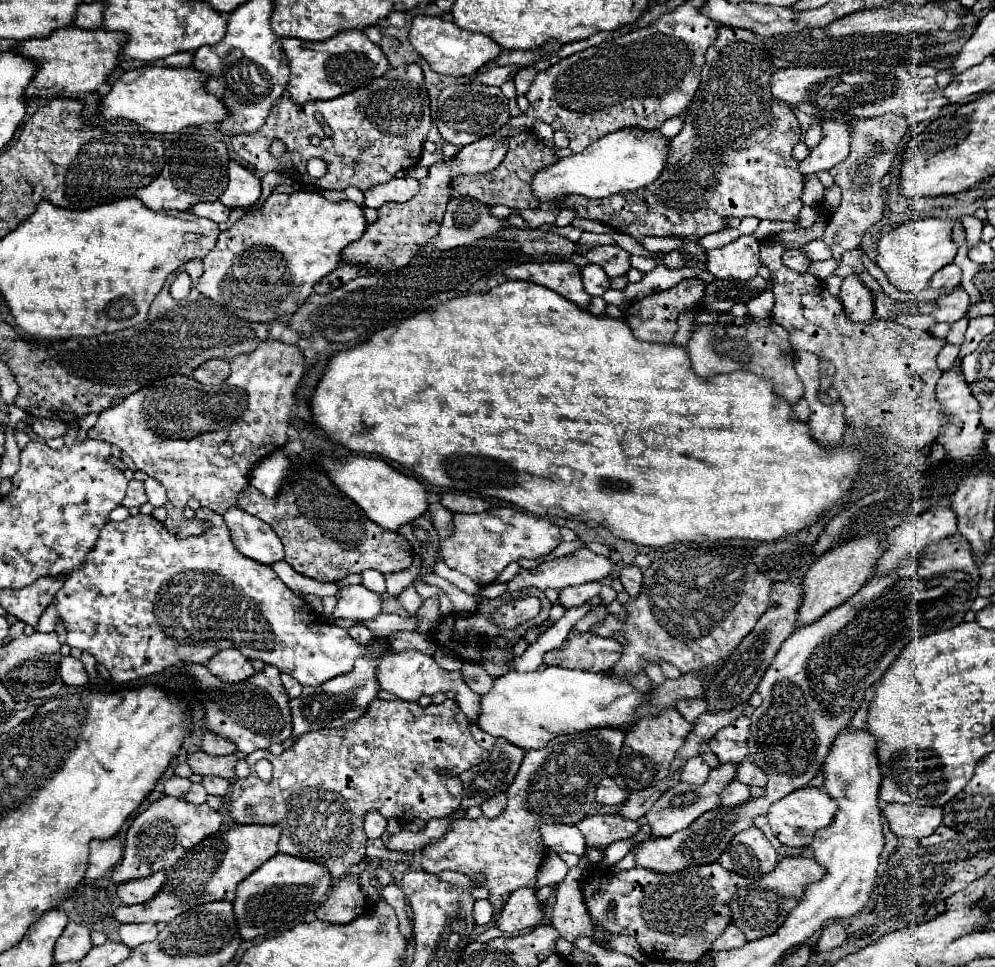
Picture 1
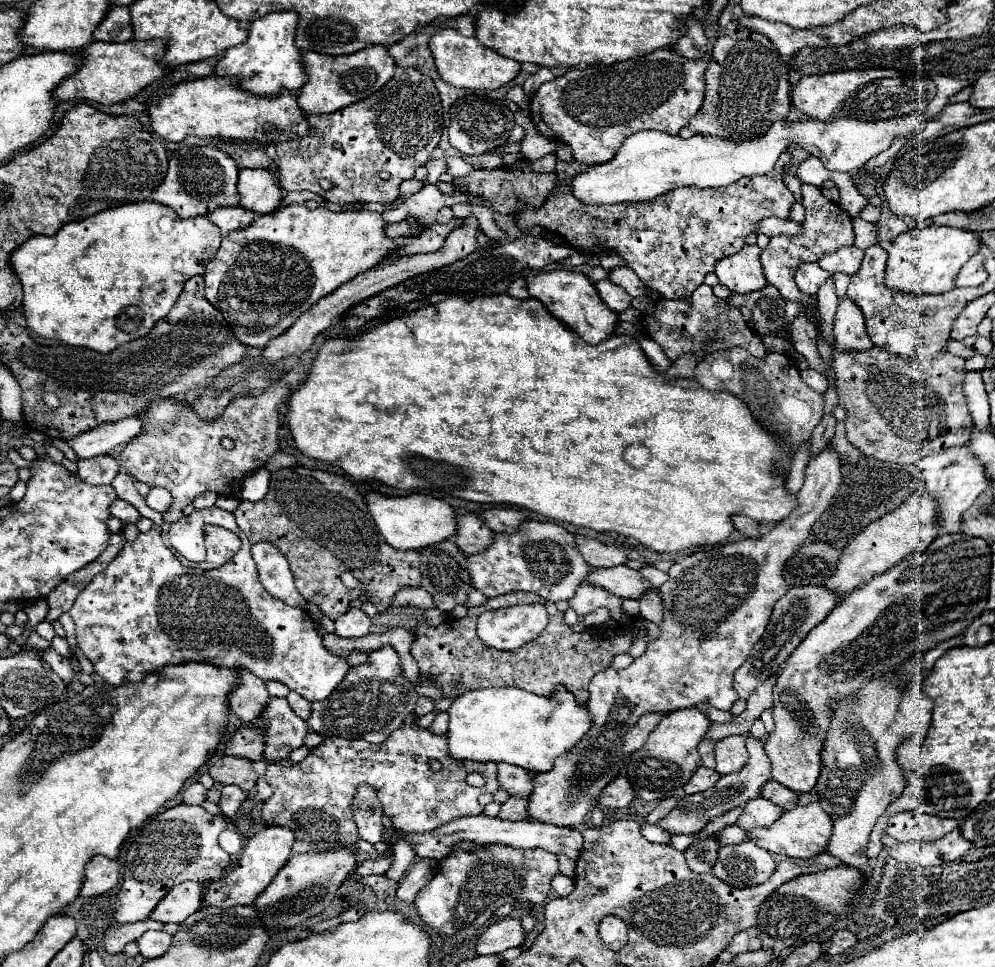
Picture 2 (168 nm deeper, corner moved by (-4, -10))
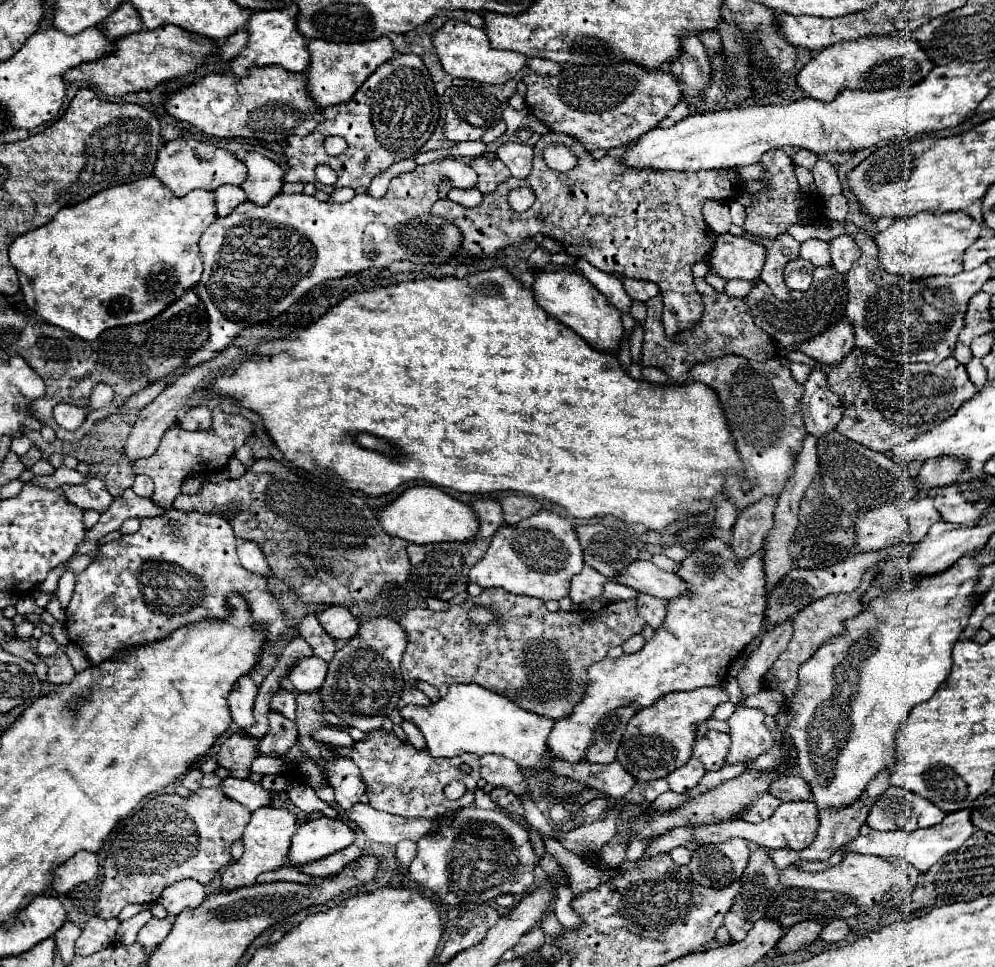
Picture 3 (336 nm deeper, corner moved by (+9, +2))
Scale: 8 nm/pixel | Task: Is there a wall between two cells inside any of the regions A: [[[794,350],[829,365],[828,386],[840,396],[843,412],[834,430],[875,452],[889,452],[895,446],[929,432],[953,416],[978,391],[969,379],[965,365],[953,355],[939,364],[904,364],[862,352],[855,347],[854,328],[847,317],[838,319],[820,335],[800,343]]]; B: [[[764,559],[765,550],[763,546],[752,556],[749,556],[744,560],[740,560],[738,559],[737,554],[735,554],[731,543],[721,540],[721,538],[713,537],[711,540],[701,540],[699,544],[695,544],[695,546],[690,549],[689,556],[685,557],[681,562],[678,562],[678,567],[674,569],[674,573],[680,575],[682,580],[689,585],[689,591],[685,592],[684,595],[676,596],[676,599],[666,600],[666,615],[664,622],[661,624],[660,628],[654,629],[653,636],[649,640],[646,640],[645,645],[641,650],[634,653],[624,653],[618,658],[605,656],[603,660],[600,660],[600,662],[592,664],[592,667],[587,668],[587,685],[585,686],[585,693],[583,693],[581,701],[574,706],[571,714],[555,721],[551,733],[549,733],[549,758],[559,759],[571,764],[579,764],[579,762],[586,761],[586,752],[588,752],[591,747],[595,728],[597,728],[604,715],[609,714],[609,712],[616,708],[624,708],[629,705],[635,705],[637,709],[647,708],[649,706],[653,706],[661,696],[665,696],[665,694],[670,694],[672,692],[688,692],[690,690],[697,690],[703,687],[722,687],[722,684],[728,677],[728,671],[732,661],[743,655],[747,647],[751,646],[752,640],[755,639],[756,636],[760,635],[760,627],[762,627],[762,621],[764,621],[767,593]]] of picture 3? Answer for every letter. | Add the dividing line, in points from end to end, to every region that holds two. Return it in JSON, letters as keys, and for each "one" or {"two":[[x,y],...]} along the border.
{"A":{"two":[[854,346],[838,363],[829,365]]},"B":"one"}

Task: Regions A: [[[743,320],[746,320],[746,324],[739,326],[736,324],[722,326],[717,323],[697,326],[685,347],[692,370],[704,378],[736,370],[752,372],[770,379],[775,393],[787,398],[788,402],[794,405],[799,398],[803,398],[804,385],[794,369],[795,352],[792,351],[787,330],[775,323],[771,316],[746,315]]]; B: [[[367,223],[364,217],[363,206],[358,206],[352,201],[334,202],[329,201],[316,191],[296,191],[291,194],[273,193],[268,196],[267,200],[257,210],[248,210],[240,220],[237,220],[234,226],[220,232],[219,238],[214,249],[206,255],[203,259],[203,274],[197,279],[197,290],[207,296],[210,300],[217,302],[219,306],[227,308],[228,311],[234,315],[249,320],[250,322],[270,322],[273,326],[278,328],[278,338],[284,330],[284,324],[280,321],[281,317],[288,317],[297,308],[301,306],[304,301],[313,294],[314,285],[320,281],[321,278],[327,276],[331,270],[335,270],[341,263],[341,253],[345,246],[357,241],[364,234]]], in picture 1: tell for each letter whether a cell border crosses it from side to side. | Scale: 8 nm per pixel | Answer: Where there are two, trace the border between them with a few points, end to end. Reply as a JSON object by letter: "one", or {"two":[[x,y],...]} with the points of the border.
{"A":"one","B":"one"}

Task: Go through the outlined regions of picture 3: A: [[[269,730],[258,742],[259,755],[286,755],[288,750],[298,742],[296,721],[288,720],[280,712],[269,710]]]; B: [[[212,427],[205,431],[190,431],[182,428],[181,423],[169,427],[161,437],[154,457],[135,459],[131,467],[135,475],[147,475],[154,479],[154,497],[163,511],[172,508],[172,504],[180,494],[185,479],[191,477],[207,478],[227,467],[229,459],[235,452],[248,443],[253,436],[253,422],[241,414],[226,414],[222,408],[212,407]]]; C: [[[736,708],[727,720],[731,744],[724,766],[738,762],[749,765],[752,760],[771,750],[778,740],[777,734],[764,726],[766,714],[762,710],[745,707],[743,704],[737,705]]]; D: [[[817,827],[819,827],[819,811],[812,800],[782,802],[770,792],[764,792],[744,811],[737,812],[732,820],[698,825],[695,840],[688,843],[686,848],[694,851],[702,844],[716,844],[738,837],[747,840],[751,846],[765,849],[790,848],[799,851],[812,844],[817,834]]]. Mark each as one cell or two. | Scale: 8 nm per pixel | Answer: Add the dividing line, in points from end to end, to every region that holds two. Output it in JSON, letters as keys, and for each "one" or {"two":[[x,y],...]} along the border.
{"A":"one","B":"one","C":"one","D":{"two":[[782,802],[769,817],[761,821],[746,821],[735,816]]}}

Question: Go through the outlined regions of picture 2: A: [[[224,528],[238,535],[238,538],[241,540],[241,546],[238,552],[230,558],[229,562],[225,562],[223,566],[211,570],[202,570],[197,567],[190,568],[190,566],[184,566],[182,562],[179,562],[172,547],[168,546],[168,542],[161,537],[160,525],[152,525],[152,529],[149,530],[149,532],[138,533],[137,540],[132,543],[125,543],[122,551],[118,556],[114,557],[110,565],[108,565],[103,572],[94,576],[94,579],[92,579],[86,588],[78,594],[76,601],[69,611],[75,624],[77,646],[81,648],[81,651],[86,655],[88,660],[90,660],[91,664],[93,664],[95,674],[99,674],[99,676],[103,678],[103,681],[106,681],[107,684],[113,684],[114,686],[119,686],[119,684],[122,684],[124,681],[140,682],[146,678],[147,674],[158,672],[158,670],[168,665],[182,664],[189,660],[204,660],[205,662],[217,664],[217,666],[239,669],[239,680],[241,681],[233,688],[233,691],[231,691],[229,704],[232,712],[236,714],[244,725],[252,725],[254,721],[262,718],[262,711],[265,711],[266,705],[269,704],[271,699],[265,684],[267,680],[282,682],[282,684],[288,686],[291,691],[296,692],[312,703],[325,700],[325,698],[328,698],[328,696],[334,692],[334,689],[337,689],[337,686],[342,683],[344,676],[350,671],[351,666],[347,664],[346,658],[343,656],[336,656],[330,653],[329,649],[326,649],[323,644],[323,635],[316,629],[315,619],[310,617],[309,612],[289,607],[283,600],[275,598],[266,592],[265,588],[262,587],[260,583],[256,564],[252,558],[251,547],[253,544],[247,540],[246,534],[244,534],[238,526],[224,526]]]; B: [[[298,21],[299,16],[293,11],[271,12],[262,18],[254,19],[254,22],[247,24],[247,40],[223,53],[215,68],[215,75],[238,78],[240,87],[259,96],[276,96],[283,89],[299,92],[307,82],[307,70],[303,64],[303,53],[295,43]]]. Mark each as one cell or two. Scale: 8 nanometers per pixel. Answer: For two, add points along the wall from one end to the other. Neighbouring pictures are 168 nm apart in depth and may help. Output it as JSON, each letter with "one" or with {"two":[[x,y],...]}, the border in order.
{"A":{"two":[[240,670],[245,668],[264,681]]},"B":"one"}

